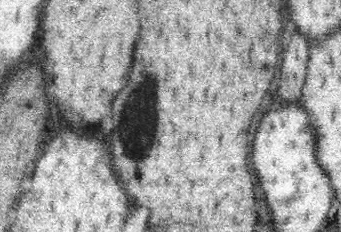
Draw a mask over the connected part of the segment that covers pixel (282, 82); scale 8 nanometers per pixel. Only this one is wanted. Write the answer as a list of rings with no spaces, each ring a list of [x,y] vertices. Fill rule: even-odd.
[[[295,28],[288,49],[280,56],[280,68],[275,88],[283,103],[298,102],[303,94],[306,81],[306,68],[310,55],[308,53],[306,36],[300,34]]]

